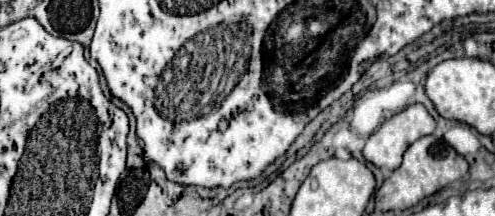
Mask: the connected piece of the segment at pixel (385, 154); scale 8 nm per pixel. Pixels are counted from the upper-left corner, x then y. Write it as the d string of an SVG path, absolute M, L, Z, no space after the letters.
M419 103L409 105L397 115L389 117L365 143L363 157L375 167L397 169L405 149L419 137L431 135L435 129L433 117Z

